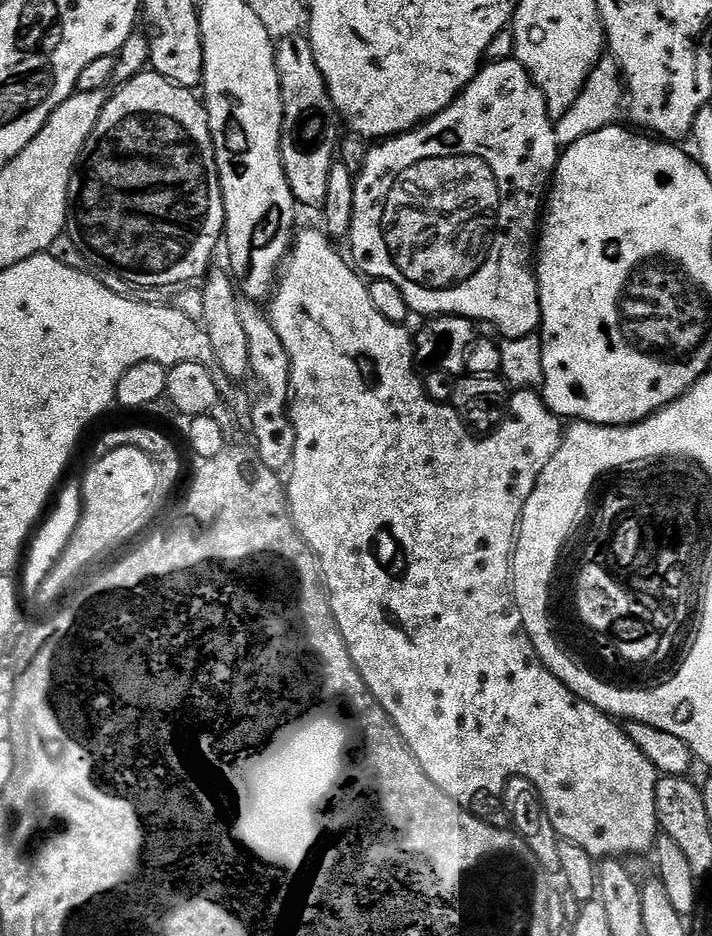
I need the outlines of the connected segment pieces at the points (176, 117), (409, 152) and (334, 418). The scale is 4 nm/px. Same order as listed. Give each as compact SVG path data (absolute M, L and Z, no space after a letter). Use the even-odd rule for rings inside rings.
M151 70L142 71L132 80L123 81L119 87L116 93L113 91L109 95L106 106L78 158L76 169L72 172L68 187L66 234L74 242L74 246L82 250L82 254L93 269L101 268L96 270L115 276L117 280L125 280L127 284L135 284L137 288L161 290L169 290L168 288L174 287L175 284L191 285L196 282L194 280L199 281L209 271L208 263L216 252L216 243L219 245L224 235L224 203L220 193L220 182L216 179L213 165L210 163L212 135L208 129L208 116L204 112L201 97L193 89L179 88L178 85L171 84L169 80Z
M515 58L497 64L485 63L449 108L442 110L432 119L425 120L409 132L403 132L401 136L390 136L387 140L373 143L367 149L364 165L354 176L352 225L346 237L346 244L352 247L351 263L365 277L394 282L394 286L402 290L402 298L406 298L409 309L413 313L421 312L421 317L465 316L473 322L481 320L484 324L493 324L501 332L504 340L517 340L533 335L540 327L540 287L536 284L534 271L534 237L538 232L546 189L561 154L553 125L554 122L549 119L544 108L544 100L540 96L538 86Z
M308 228L308 229L306 229L306 230L305 230L305 232L300 232L300 231L297 231L297 232L296 232L296 233L295 233L295 236L294 236L294 239L293 239L293 241L292 241L292 243L291 243L291 245L290 245L290 251L289 251L289 253L288 253L288 255L287 255L287 257L286 257L286 263L285 263L285 264L284 264L284 265L283 265L283 268L282 268L282 271L281 271L281 272L280 272L280 273L279 273L279 276L278 276L278 283L277 283L277 284L276 284L276 285L275 285L275 288L274 288L274 291L273 291L273 292L272 292L272 293L271 293L271 296L270 296L270 305L271 305L271 304L272 304L272 312L271 312L271 311L270 311L270 319L271 319L271 321L272 321L272 326L273 326L273 330L275 330L275 332L276 332L276 333L277 333L277 334L278 334L278 338L280 338L280 339L281 339L281 345L282 345L282 346L284 346L284 347L285 347L285 348L286 348L286 354L287 354L287 355L288 355L288 358L289 358L289 360L290 360L290 386L289 386L289 387L288 387L288 390L289 390L289 393L290 393L290 431L291 431L291 433L292 433L292 436L293 436L293 437L294 437L294 438L295 438L295 439L296 439L296 441L295 441L295 442L294 442L294 454L293 454L293 455L292 455L292 463L291 463L291 465L290 465L290 467L289 467L289 468L288 468L288 469L287 469L287 472L286 472L286 495L287 495L287 497L288 497L288 513L290 513L290 515L291 515L291 516L292 516L292 524L293 524L293 526L294 526L294 527L295 527L295 528L296 528L296 529L297 529L297 530L298 530L298 534L299 534L299 535L300 535L300 537L302 537L302 538L303 538L303 540L304 540L304 544L305 544L305 545L306 545L306 546L307 546L307 548L308 548L308 549L310 549L310 551L312 551L312 553L314 553L314 555L316 555L316 562L317 562L317 564L319 564L319 566L320 566L320 578L321 578L321 581L322 581L322 583L323 583L323 586L324 586L324 591L325 591L325 592L327 592L327 594L328 594L328 605L329 605L329 606L330 606L330 610L331 610L331 611L332 611L332 613L333 613L333 614L334 614L334 618L335 618L335 619L336 619L336 625L337 625L337 626L338 626L338 630L339 630L339 631L340 631L340 633L341 633L341 634L342 634L342 638L343 638L343 639L344 639L344 641L345 641L345 642L346 642L346 646L347 646L347 647L348 647L348 653L349 653L349 654L350 654L350 658L351 658L351 659L352 659L352 661L353 661L353 662L354 662L354 666L355 666L355 667L356 667L356 669L357 669L357 670L358 670L358 674L359 674L359 675L360 675L360 676L361 676L361 677L362 677L362 679L363 679L363 680L364 680L364 681L365 681L365 682L366 682L366 686L367 686L367 687L368 687L368 690L369 690L369 692L371 692L371 693L372 693L372 695L373 695L373 696L375 696L375 697L376 697L376 701L378 701L378 702L379 702L379 704L380 704L380 705L381 705L381 706L382 706L382 710L386 710L386 714L387 714L387 715L388 715L388 717L389 717L389 718L391 718L391 719L392 719L392 721L393 721L393 722L394 722L394 726L395 726L395 727L396 727L396 729L398 729L398 731L400 731L400 737L401 737L401 738L402 738L402 739L403 739L403 740L404 740L404 745L406 745L406 747L408 747L408 749L410 749L410 751L412 751L412 756L413 756L413 758L415 758L415 759L416 759L416 761L417 761L417 762L418 762L418 766L419 766L419 767L420 767L420 768L421 768L421 770L422 770L422 771L423 771L423 772L425 772L425 774L426 774L426 775L427 775L427 776L428 776L428 777L429 777L429 778L430 778L430 782L434 782L434 786L438 786L438 790L442 790L442 794L446 794L446 795L447 795L447 796L449 796L449 798L451 798L451 800L453 800L453 801L454 801L454 802L458 802L458 803L459 803L459 804L463 804L463 805L465 805L465 806L472 806L472 803L474 803L474 802L475 802L475 800L476 800L476 799L478 799L478 798L479 798L479 796L480 796L480 795L482 795L482 794L483 794L483 792L496 792L496 794L500 794L500 793L503 793L503 790L504 790L504 784L505 784L505 783L507 783L507 781L508 781L508 780L509 780L509 779L511 779L511 778L512 778L512 777L520 777L520 778L522 778L522 779L528 779L528 780L529 780L529 782L530 782L530 783L532 783L532 784L533 784L533 786L534 786L534 787L535 787L535 788L536 788L536 795L538 795L538 796L539 796L539 797L540 797L540 802L541 802L541 804L542 804L542 805L543 805L543 807L544 807L544 810L545 810L545 812L546 812L546 813L547 813L547 819L548 819L548 821L549 821L549 823L551 823L551 824L552 824L552 826L553 826L553 829L554 829L554 831L555 831L555 832L556 832L556 834L557 834L557 837L559 837L559 839L560 839L560 840L561 840L561 841L564 841L564 842L567 842L567 843L570 843L570 844L573 844L573 845L574 845L574 846L582 846L582 850L586 850L586 854L590 854L590 855L591 855L591 856L593 856L593 857L594 857L594 858L623 858L623 857L625 857L625 856L630 856L630 855L638 855L638 854L644 854L644 853L647 853L647 851L646 851L646 850L647 850L647 848L648 848L648 851L649 851L649 849L651 849L651 848L652 848L652 847L653 847L653 845L655 845L655 843L656 843L656 841L657 841L657 839L658 839L658 825L657 825L657 822L656 822L656 803L655 803L655 802L654 802L654 794L655 794L655 793L656 793L656 781L657 781L657 779L658 779L658 773L657 773L657 770L656 770L656 768L655 768L655 766L654 766L654 765L653 765L653 764L651 764L651 763L650 763L650 761L648 761L648 759L647 759L647 758L646 758L646 756L645 756L645 755L644 755L644 754L642 754L642 752L641 752L641 751L640 751L640 750L638 750L638 748L637 748L637 747L636 747L636 746L634 746L634 744L633 744L633 743L632 743L632 742L630 742L630 740L629 740L629 738L628 738L628 736L627 736L627 735L625 735L625 733L624 733L624 731L623 731L623 729L622 729L622 728L621 728L621 725L620 725L620 724L619 724L619 723L617 723L617 721L615 721L615 720L613 720L613 719L612 719L612 717L610 717L610 716L606 716L606 715L604 715L604 713L602 713L602 712L600 712L600 711L599 711L599 710L598 710L598 709L597 709L597 708L595 708L595 707L594 707L594 706L590 706L590 705L589 705L589 704L587 704L587 703L586 703L586 702L582 702L582 698L578 698L578 697L577 697L577 696L576 696L576 695L574 695L574 694L573 694L573 693L572 693L572 692L571 692L571 691L570 691L570 690L566 690L566 686L562 686L562 682L558 682L558 678L554 678L554 677L553 677L553 676L551 676L551 675L550 675L550 673L548 673L548 672L547 672L547 671L546 671L546 670L545 670L545 668L544 668L544 664L543 664L543 663L542 663L542 662L541 662L541 661L540 661L540 659L538 659L538 658L537 658L537 656L536 656L536 651L535 651L535 650L534 650L534 649L533 649L533 648L532 648L532 643L531 643L531 642L529 642L529 641L528 641L528 635L526 635L526 633L524 633L524 627L522 627L522 625L520 625L520 615L519 615L519 614L518 614L518 613L517 613L517 612L516 612L516 606L515 606L515 604L513 604L513 603L512 603L512 589L511 589L511 587L510 587L510 565L511 565L511 563L512 563L512 545L513 545L513 544L515 544L515 542L516 542L516 529L517 529L517 527L518 527L518 525L519 525L519 522L520 522L520 515L521 515L521 514L522 514L522 510L523 510L523 509L524 509L524 503L525 503L525 502L526 502L526 498L528 498L528 497L529 497L529 496L530 496L530 494L531 494L531 493L532 493L532 490L533 490L533 488L534 488L534 486L535 486L535 485L536 485L536 483L537 483L537 482L538 482L538 478L539 478L539 477L540 477L540 475L541 475L541 474L542 474L542 470L543 470L543 469L544 469L544 467L545 467L545 466L546 466L546 465L547 465L547 464L548 464L548 462L549 462L549 460L550 460L550 458L552 458L552 457L553 457L553 454L554 454L554 453L555 453L555 452L556 452L556 450L557 450L557 446L558 446L558 444L559 444L559 441L560 441L560 438L561 438L561 435L562 435L562 420L561 420L561 417L558 417L558 416L556 416L556 415L555 415L555 413L553 413L553 412L552 412L552 411L550 411L550 409L549 409L549 408L547 408L547 407L546 407L546 405L544 405L544 397L543 397L543 395L541 395L541 393L540 393L540 392L539 392L539 391L536 391L536 390L533 390L533 389L532 389L532 388L531 388L531 387L526 387L526 388L521 388L521 389L519 389L519 390L516 390L516 391L513 391L513 392L512 392L512 393L511 393L511 395L509 395L509 398L508 398L508 410L507 410L507 413L506 413L506 415L505 415L505 417L504 417L504 419L503 419L503 420L501 420L501 421L500 421L500 423L499 423L499 424L497 424L497 425L496 425L496 427L495 427L495 428L493 428L493 429L492 429L492 431L491 431L491 432L489 432L489 433L487 433L487 435L485 435L485 436L484 436L484 437L483 437L483 438L477 438L477 437L476 437L476 436L475 436L475 435L472 435L472 434L470 434L470 433L469 433L469 431L468 431L468 429L467 429L467 428L465 428L465 427L464 427L464 425L463 425L463 424L461 424L461 422L460 422L460 419L459 419L459 418L458 418L458 414L457 414L457 413L456 413L456 412L455 412L455 411L454 411L454 410L453 410L453 409L452 409L452 408L451 408L451 407L450 407L450 406L449 406L449 405L448 405L448 404L447 404L447 403L444 403L444 404L439 404L439 402L438 402L438 401L436 401L436 400L431 400L431 398L430 398L430 397L428 397L428 396L424 396L424 392L423 392L423 390L422 390L422 389L420 389L420 380L419 380L419 378L418 378L418 377L416 377L416 375L418 375L418 369L417 369L417 367L416 367L416 365L415 365L415 363L414 363L414 336L413 336L413 333L412 333L412 332L411 332L411 331L410 331L410 332L409 332L409 333L408 333L408 332L407 332L407 330L406 330L406 329L407 329L407 327L405 327L405 325L404 325L404 324L395 324L395 323L394 323L394 322L390 322L390 321L389 321L389 320L387 320L387 319L386 319L386 318L382 318L382 314L378 314L378 310L374 310L374 306L373 306L373 305L372 305L372 303L371 303L371 302L370 302L370 294L369 294L369 293L368 293L368 284L367 284L367 283L365 283L365 281L364 281L364 280L363 280L363 279L361 279L361 277L360 277L360 276L359 276L359 275L358 275L358 272L357 272L357 269L356 269L356 268L355 268L355 267L353 267L353 265L352 265L352 264L351 264L351 263L349 263L349 261L348 261L348 260L347 260L347 259L345 259L345 257L344 257L344 260L345 260L345 261L344 261L344 260L343 260L343 258L342 258L342 257L340 257L340 256L339 256L339 254L338 254L338 253L336 253L336 252L335 252L335 250L334 250L334 249L332 249L332 247L334 247L334 244L333 244L333 241L332 241L332 240L331 240L331 239L329 239L329 237L328 237L328 236L327 236L327 235L325 235L325 233L324 233L324 232L323 232L323 231L320 231L320 230L317 230L317 232L315 232L315 230L314 230L314 229L312 229L312 228Z

